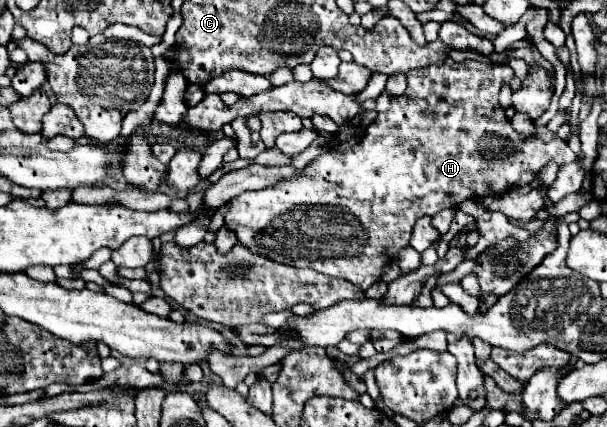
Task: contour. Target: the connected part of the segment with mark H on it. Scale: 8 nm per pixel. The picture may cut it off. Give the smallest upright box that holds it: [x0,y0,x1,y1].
[225,59,577,291]

